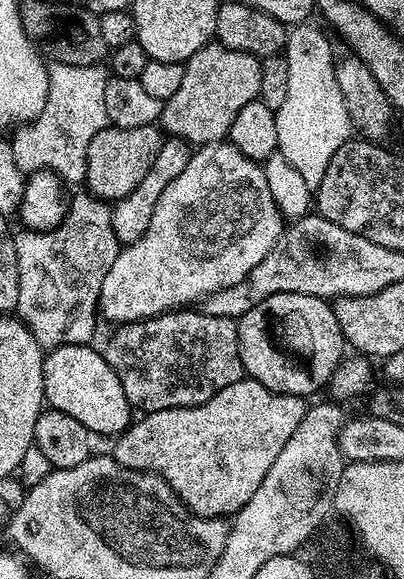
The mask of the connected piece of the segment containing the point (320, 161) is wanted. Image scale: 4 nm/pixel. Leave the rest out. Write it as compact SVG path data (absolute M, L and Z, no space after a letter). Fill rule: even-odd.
M313 23L293 25L282 50L290 76L286 78L286 100L276 109L277 150L297 168L309 189L320 185L334 152L352 139L354 130L335 78L334 44Z

